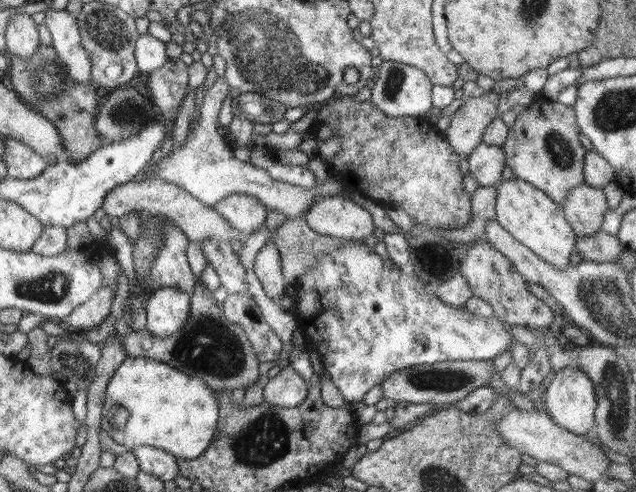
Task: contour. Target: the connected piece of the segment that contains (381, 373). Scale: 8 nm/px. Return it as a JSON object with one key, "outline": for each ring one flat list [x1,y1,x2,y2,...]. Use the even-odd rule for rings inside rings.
{"outline":[[352,241,347,247,341,247,331,251,331,253,321,253,317,257,317,263,305,273,301,275,301,279,296,283,297,292,299,292,297,305,297,325,303,333,304,341,310,343,314,350,317,351,322,360,327,374,331,376,333,384,337,386,340,391,341,397,345,399,347,403,350,402,361,402,363,396,373,387,374,385,380,385,385,378,389,378,389,375,399,370,405,370,405,368,413,366,433,365,439,362,445,361,458,361,458,360,479,360,479,361,493,361,494,357,503,353,505,350,509,350,509,345,514,341,512,333,508,331,507,324,503,323,499,318,491,316,488,318,482,318,477,315,473,315,465,309,465,306,461,306,458,309,449,307,442,303,440,299,437,299,432,292,431,283,423,283,419,281,413,275,410,270,402,271,400,267,395,265,393,261,388,259,382,259,375,250,369,249,363,241]]}

